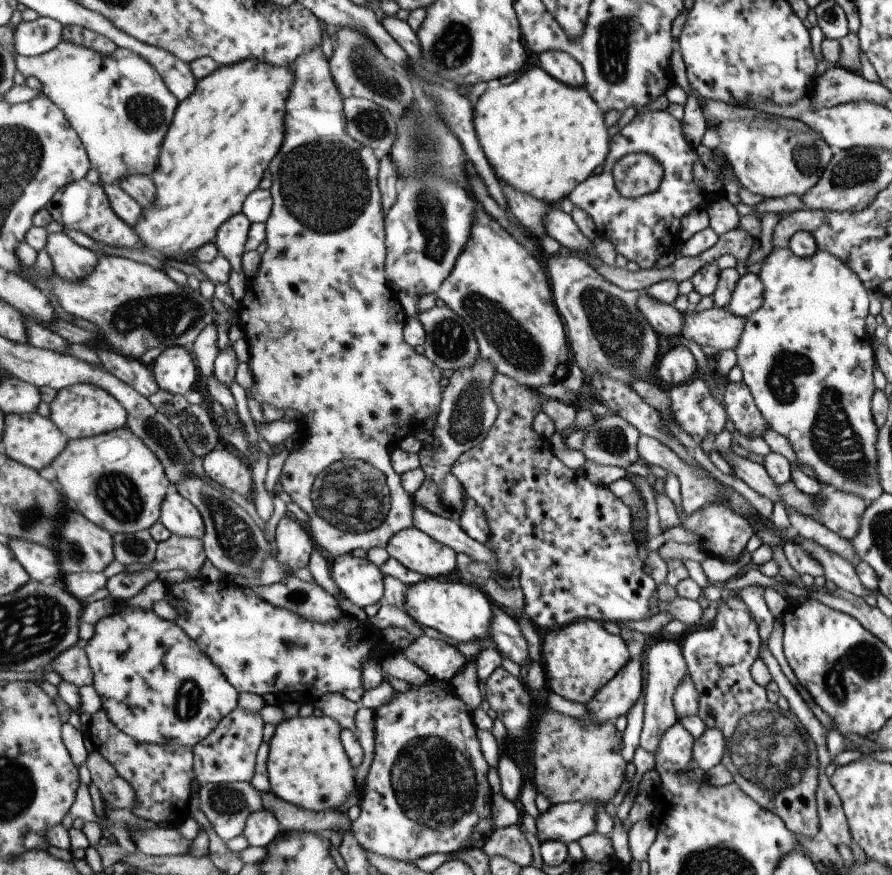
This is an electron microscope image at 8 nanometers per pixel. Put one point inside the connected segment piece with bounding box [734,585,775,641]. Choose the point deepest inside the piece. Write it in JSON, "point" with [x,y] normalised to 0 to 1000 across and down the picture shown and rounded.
{"point":[843,681]}

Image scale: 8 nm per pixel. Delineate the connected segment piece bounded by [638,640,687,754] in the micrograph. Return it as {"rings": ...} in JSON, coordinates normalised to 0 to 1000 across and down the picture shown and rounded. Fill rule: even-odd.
{"rings":[[[737,731],[724,743],[725,779],[723,779],[722,817],[720,833],[716,840],[716,853],[732,862],[741,840],[757,827],[756,807],[753,795],[758,784],[770,770],[769,759],[766,754],[761,737],[754,731]]]}

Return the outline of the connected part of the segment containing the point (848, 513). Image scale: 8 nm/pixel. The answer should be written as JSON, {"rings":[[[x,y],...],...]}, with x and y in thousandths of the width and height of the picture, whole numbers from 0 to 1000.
{"rings":[[[920,558],[911,567],[922,576],[917,582],[918,599],[950,617],[962,609],[964,592],[971,582],[967,571],[962,567],[927,558]]]}

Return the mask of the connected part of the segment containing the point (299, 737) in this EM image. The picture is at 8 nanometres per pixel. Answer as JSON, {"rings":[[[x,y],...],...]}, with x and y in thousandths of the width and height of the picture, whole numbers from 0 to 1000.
{"rings":[[[362,818],[326,819],[311,829],[303,848],[300,883],[305,904],[331,921],[361,929],[388,920],[399,905],[393,869],[382,848],[383,830]]]}

